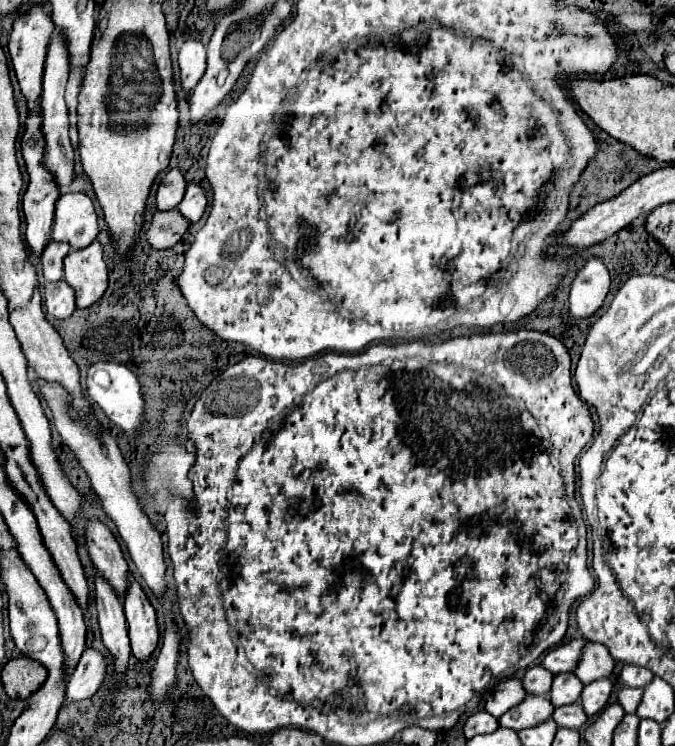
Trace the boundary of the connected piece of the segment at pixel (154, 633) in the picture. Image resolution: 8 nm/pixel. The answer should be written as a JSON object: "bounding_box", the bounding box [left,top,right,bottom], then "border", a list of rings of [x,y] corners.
{"bounding_box":[123,576,159,660],"border":[[[129,576],[129,590],[123,600],[123,606],[129,622],[133,656],[137,660],[149,660],[159,644],[159,626],[153,606],[149,604],[145,592],[141,590],[133,576]]]}

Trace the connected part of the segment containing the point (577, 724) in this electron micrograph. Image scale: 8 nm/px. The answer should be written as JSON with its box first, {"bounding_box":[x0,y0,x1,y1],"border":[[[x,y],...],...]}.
{"bounding_box":[551,702,587,730],"border":[[[575,702],[575,704],[567,704],[567,706],[559,706],[553,710],[551,718],[557,722],[557,726],[561,728],[573,728],[573,730],[579,730],[587,716],[583,714],[583,708]]]}

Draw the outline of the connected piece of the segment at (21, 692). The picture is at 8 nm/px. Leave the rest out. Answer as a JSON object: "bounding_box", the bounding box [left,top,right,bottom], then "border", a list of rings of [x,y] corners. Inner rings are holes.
{"bounding_box":[1,656,47,700],"border":[[[27,656],[13,658],[5,664],[1,672],[1,680],[5,686],[5,692],[11,698],[21,698],[27,700],[31,694],[35,694],[47,678],[47,668]]]}

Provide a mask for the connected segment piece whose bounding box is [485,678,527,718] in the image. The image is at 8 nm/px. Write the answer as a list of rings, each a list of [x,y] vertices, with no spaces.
[[[511,678],[511,680],[505,680],[501,682],[493,694],[487,698],[487,704],[485,704],[485,710],[489,714],[493,714],[495,718],[499,718],[501,714],[505,714],[509,708],[517,706],[523,698],[525,698],[525,690],[523,686],[519,686],[519,680],[517,678]]]

